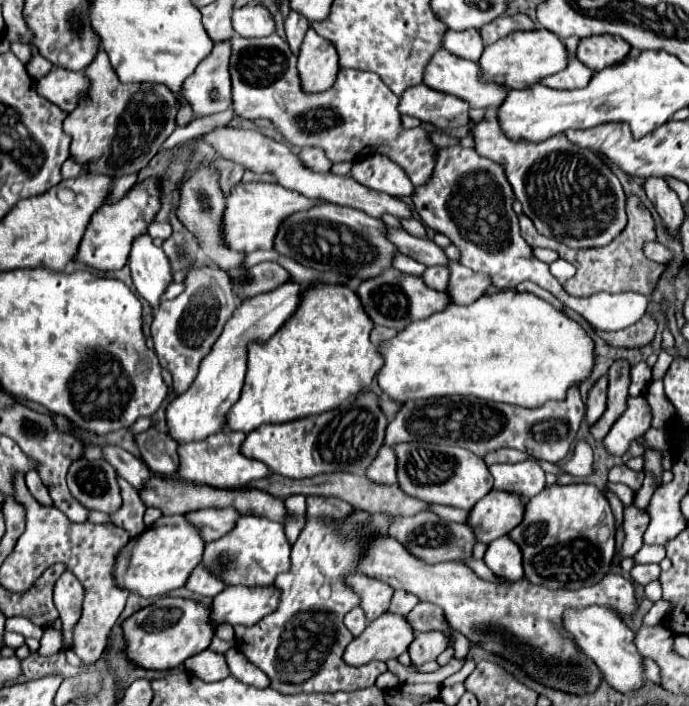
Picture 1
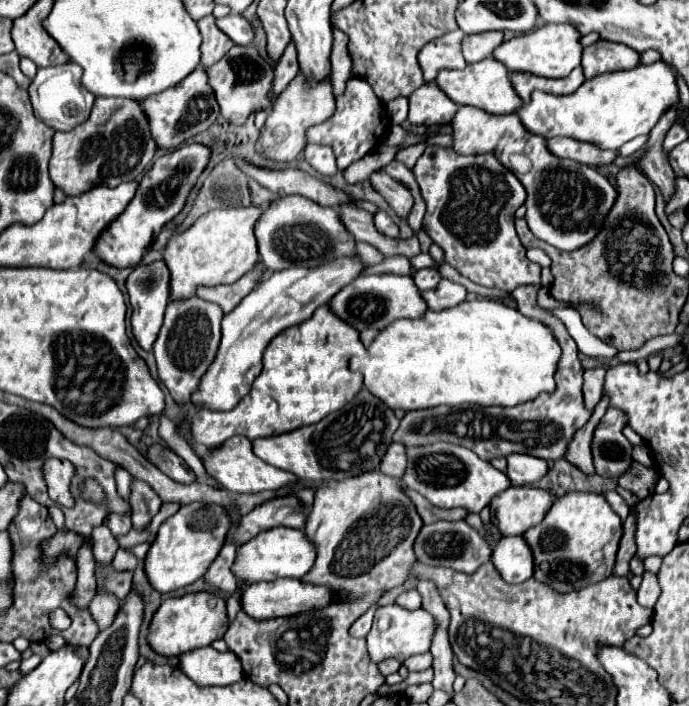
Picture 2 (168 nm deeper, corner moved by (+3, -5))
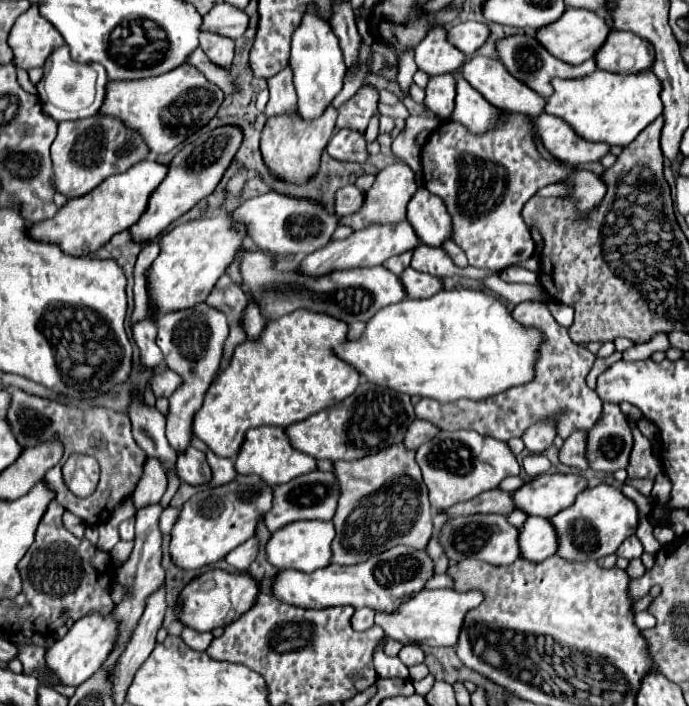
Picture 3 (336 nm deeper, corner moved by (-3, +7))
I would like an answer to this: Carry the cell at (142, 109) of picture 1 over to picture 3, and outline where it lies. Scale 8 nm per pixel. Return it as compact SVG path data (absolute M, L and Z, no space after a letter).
M92 116L86 120L60 122L56 140L52 142L52 188L66 198L78 198L92 192L102 180L126 172L130 166L148 158L148 148L140 134L128 130L122 120L108 116Z

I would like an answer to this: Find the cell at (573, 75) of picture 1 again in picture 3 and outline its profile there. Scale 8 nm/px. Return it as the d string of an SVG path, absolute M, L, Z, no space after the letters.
M526 30L524 34L512 34L512 36L500 38L496 42L496 52L498 52L498 60L502 60L506 70L510 70L516 80L524 82L528 88L532 88L534 92L538 92L544 98L548 98L552 94L554 78L582 78L596 70L594 60L586 60L584 64L572 66L572 64L566 64L566 62L550 56L550 52L546 52L546 48L542 48L542 44L538 44L534 30Z

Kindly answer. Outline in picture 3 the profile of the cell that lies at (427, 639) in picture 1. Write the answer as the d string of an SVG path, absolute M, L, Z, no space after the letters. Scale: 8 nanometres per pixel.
M406 644L406 646L400 650L398 658L400 658L406 666L414 666L414 664L422 664L422 662L424 662L424 652L422 652L416 644Z

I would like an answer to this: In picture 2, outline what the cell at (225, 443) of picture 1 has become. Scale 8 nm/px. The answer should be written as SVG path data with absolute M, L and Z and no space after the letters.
M234 436L230 440L226 440L222 444L222 448L214 448L214 450L206 450L206 454L200 456L202 464L206 468L206 474L210 478L214 478L222 488L230 490L230 492L262 492L262 490L276 490L282 488L284 484L292 484L296 482L296 476L292 476L290 472L282 472L270 464L266 464L264 460L260 460L258 456L254 456L252 452L252 442L244 436Z

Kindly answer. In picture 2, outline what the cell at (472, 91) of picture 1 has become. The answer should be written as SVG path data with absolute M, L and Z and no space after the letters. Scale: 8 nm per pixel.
M486 58L476 64L468 64L464 70L440 70L434 82L458 106L476 106L476 108L482 108L490 114L510 114L522 106L520 96L516 96L516 92L512 88L508 70L504 68L504 64L496 62L494 58Z

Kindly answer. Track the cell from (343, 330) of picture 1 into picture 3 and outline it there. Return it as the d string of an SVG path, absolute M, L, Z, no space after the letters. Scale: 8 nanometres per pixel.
M306 310L268 322L258 338L248 338L234 348L230 364L210 384L202 408L194 414L194 434L216 456L234 458L246 430L266 424L286 428L348 398L358 388L360 374L332 352L332 342L346 338L346 332L344 322Z

